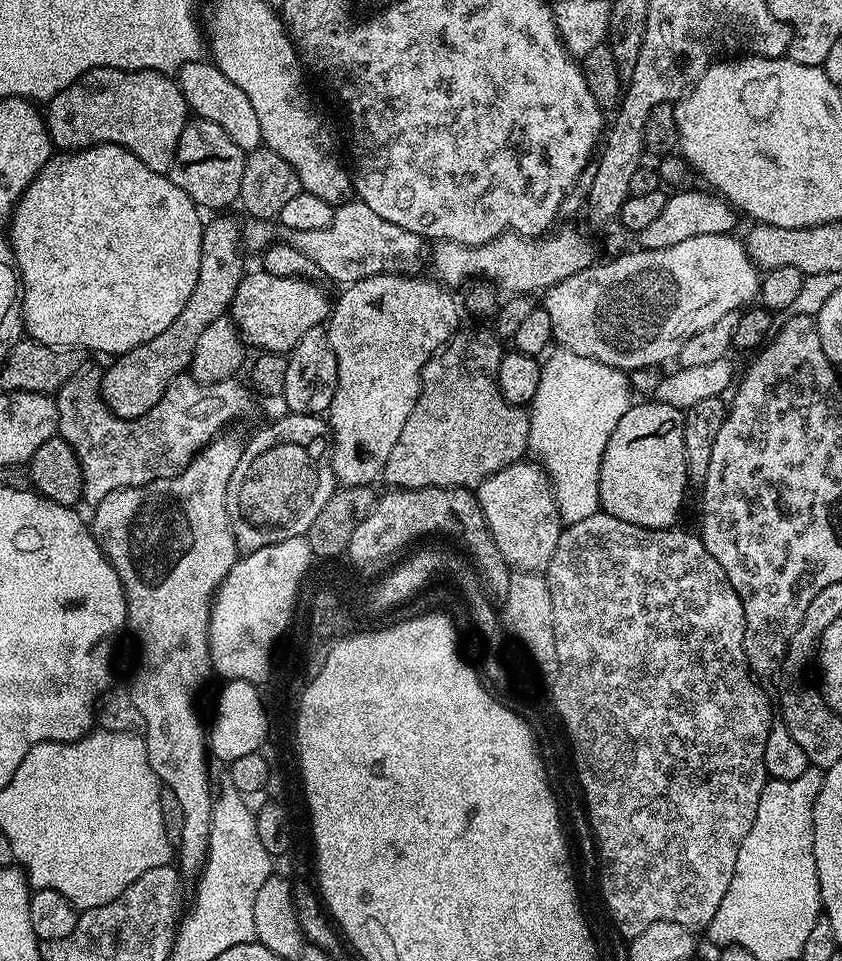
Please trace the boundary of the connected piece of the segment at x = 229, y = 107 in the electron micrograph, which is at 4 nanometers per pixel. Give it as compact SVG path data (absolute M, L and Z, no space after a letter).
M201 58L184 65L178 73L178 83L189 109L199 119L214 122L214 126L222 126L222 130L226 130L230 139L245 153L255 152L261 147L262 126L258 126L258 113L254 106L250 106L250 98L246 98L246 94L238 90L238 86L234 86L234 82L230 82L230 78L226 78L226 74L222 74L215 64Z

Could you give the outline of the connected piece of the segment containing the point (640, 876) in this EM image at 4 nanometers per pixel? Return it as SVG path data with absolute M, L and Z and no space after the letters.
M603 510L595 512L590 518L582 522L574 522L567 525L561 531L558 538L558 546L554 546L554 558L548 563L548 585L550 586L550 606L553 607L555 617L556 647L558 649L558 679L556 680L556 702L558 714L566 738L572 742L572 760L576 763L576 770L580 778L580 786L584 790L584 804L588 807L588 820L592 823L592 832L596 835L596 848L600 851L600 892L604 895L604 904L616 923L616 928L625 938L631 938L642 934L646 926L654 926L654 922L678 922L678 926L686 926L693 930L707 929L708 923L718 911L718 905L722 898L726 898L726 890L730 890L730 878L734 878L734 862L738 862L738 846L742 846L742 838L750 834L750 826L754 826L754 814L758 814L758 798L762 794L764 785L770 777L764 765L766 754L766 738L770 734L774 723L774 708L768 705L768 696L760 689L761 681L757 679L751 668L748 667L748 659L744 653L744 611L742 602L730 586L730 578L714 562L714 558L706 550L704 541L699 535L688 532L676 532L667 528L639 528L633 524L622 522L622 518L614 518Z

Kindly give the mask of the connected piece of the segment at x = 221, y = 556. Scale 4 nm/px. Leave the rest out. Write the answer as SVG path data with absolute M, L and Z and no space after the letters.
M228 435L217 436L215 440L212 440L200 451L199 456L195 456L177 476L173 476L170 480L155 480L149 484L119 488L110 494L106 494L106 498L102 498L102 502L95 505L93 512L96 513L90 516L90 527L94 538L100 549L103 550L105 558L114 566L114 570L124 587L124 597L128 607L126 632L127 635L132 635L132 640L136 643L136 669L132 672L130 699L134 702L134 706L138 706L138 710L142 714L142 722L144 723L142 739L144 745L146 745L146 754L150 766L156 777L160 779L161 785L169 788L174 794L174 798L178 798L178 803L182 805L182 834L178 841L178 860L180 856L178 868L185 877L192 876L191 878L199 877L200 871L204 869L208 843L210 842L210 822L212 821L212 802L214 799L214 792L208 789L210 744L206 739L205 725L204 728L200 725L200 716L196 713L196 691L199 690L200 683L207 678L208 672L210 676L213 671L212 657L208 655L208 615L212 609L212 598L216 595L220 583L226 578L226 574L230 574L230 570L236 565L238 559L234 530L230 526L230 518L226 514L226 486L230 486L230 474L234 474L234 466L238 466L238 462L242 458L244 444L238 437Z

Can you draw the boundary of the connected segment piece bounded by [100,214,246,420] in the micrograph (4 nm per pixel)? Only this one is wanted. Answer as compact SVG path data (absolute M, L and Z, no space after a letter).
M228 214L213 215L216 217L204 225L198 282L194 282L194 294L190 294L186 306L182 306L182 314L178 314L178 318L174 318L174 322L170 322L170 326L166 326L158 338L150 338L150 342L123 352L111 361L108 369L103 369L100 393L108 409L118 418L138 418L158 406L173 378L189 371L194 346L198 346L202 330L206 330L214 318L225 315L231 309L234 294L246 275L245 253L242 251L241 221L224 215Z

